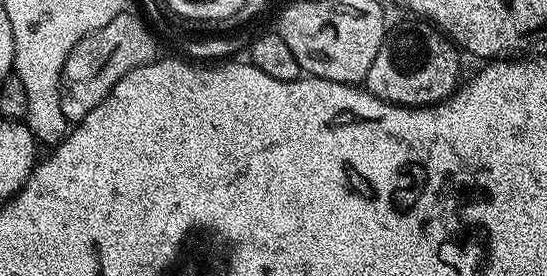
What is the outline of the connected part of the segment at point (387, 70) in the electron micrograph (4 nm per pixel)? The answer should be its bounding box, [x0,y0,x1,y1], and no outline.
[365,20,460,106]

